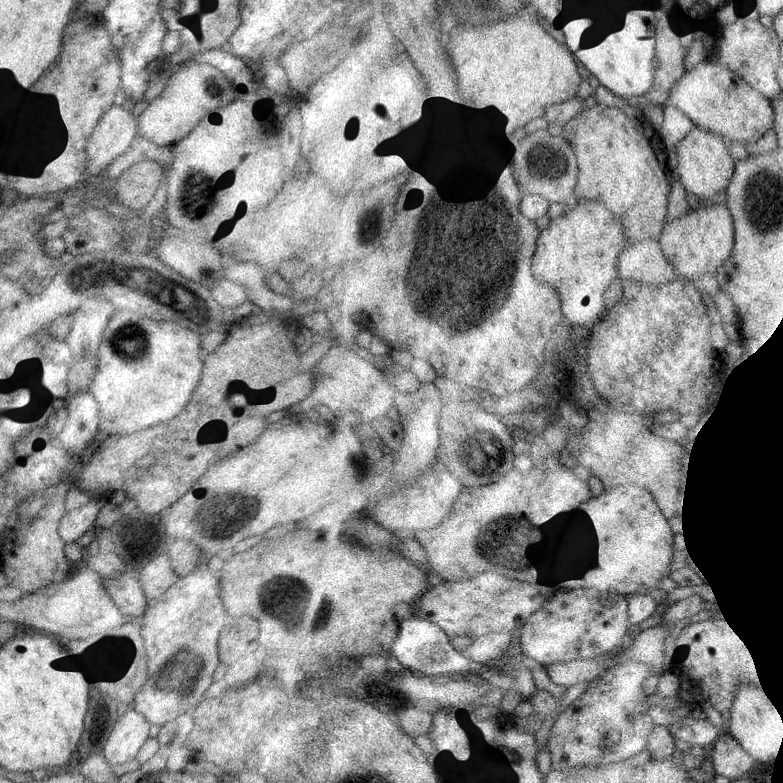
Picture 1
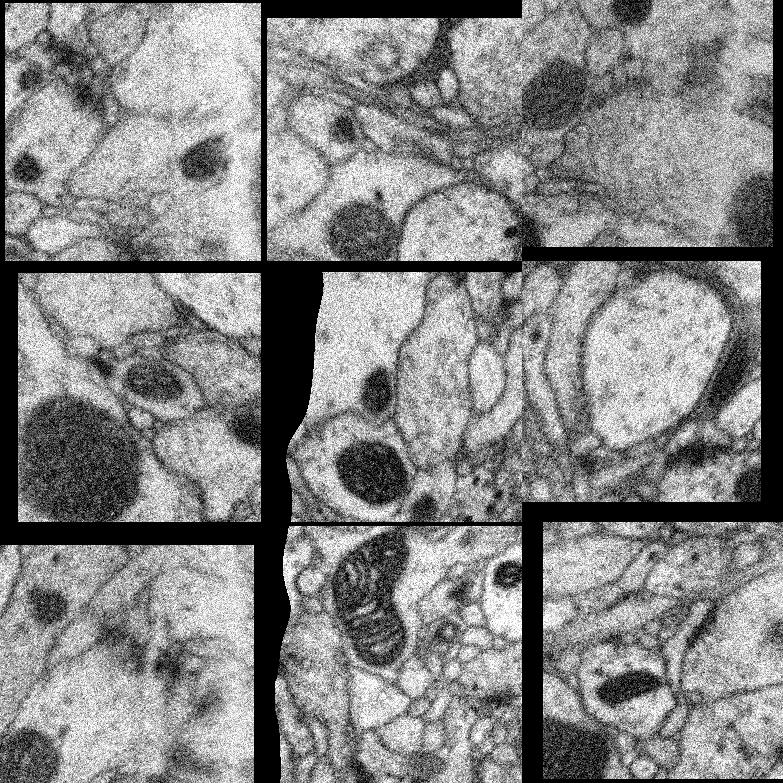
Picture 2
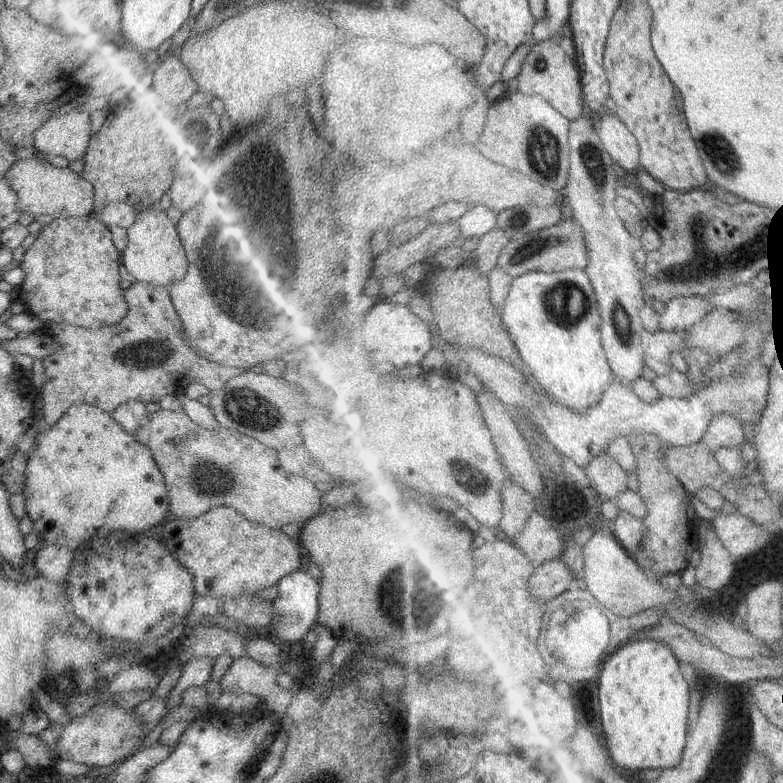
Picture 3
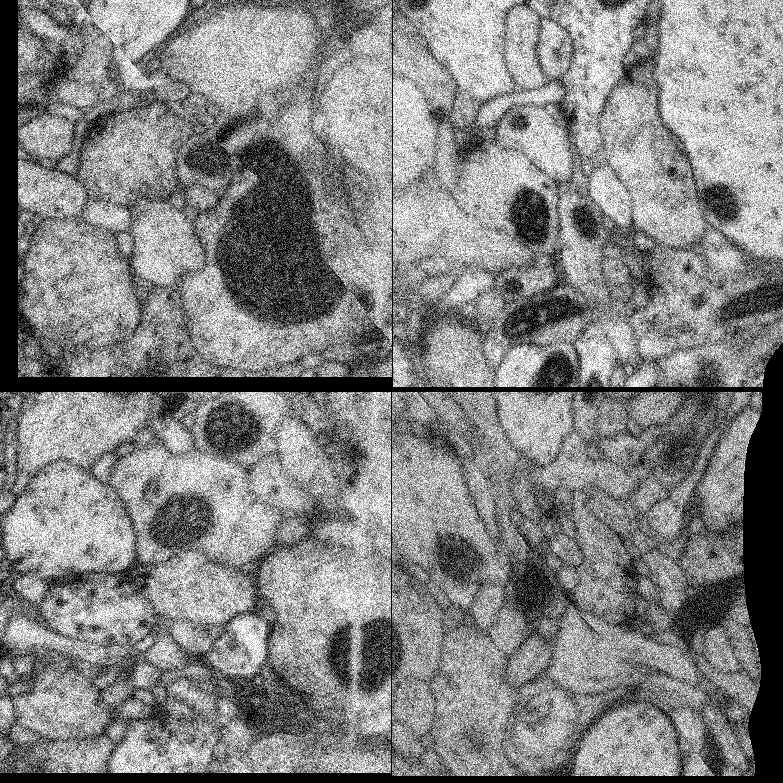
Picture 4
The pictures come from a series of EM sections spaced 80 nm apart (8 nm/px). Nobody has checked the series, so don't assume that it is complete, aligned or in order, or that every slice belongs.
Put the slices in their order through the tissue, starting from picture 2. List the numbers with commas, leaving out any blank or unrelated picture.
2, 1, 4, 3

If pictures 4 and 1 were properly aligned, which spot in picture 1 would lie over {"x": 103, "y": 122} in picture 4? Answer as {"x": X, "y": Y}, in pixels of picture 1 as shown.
{"x": 646, "y": 133}

